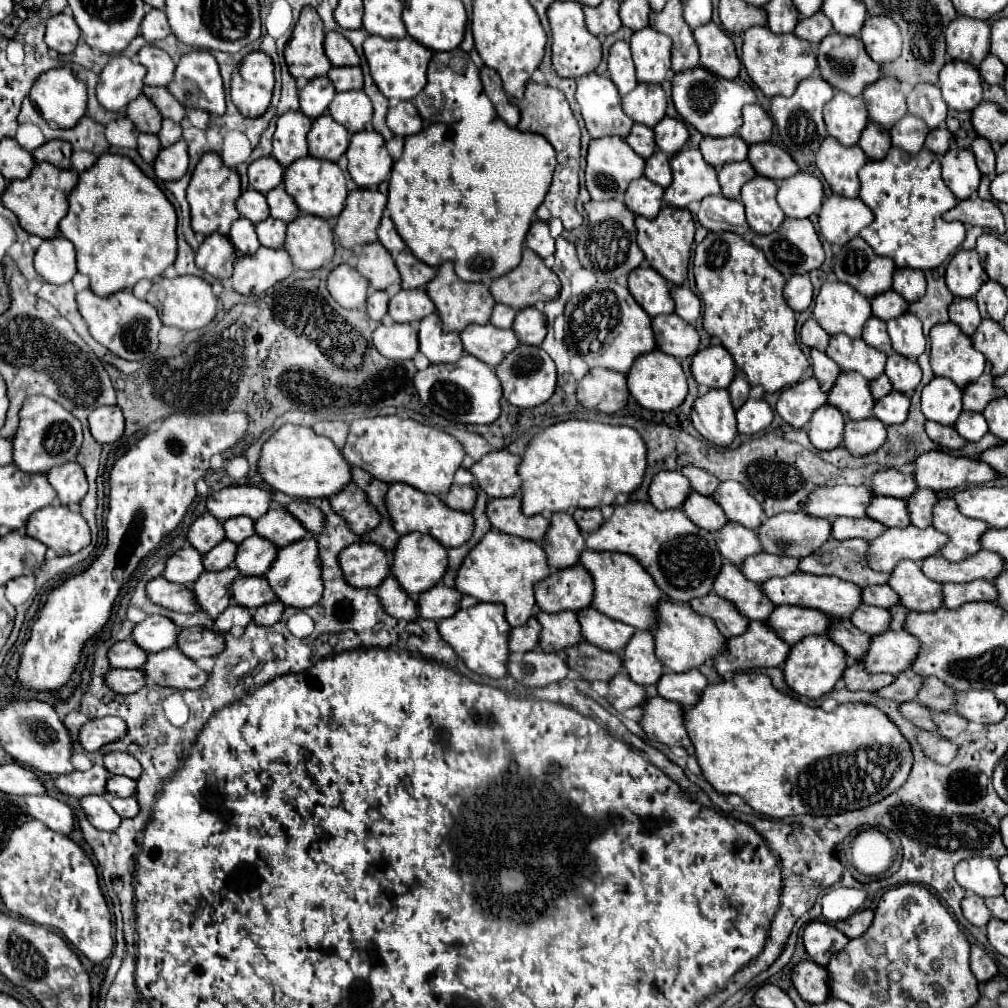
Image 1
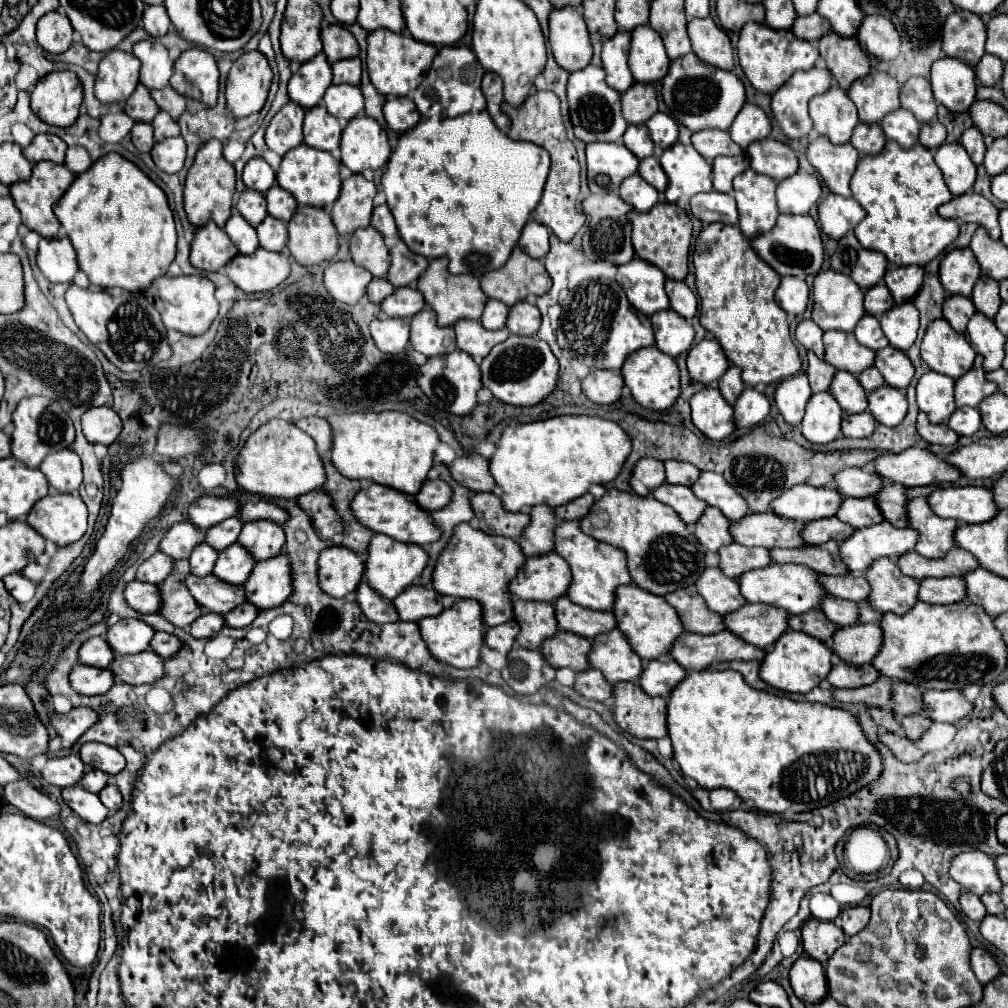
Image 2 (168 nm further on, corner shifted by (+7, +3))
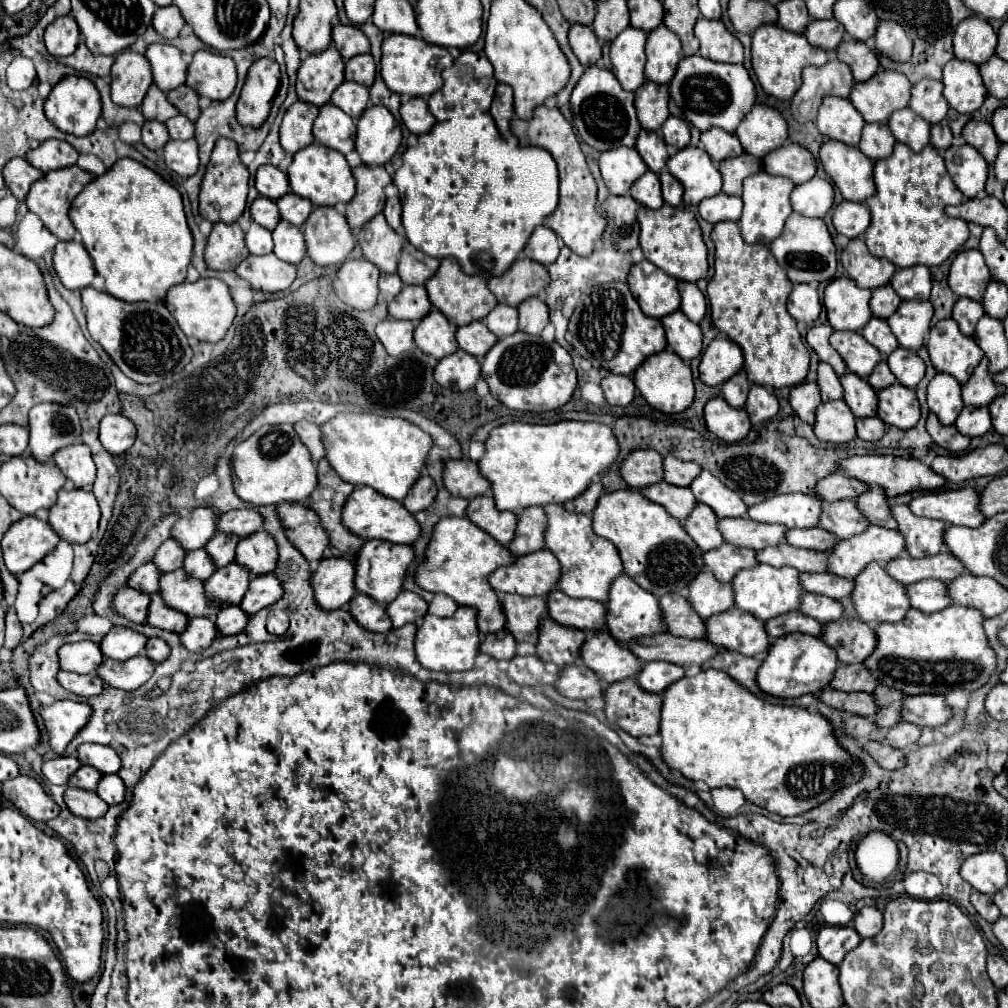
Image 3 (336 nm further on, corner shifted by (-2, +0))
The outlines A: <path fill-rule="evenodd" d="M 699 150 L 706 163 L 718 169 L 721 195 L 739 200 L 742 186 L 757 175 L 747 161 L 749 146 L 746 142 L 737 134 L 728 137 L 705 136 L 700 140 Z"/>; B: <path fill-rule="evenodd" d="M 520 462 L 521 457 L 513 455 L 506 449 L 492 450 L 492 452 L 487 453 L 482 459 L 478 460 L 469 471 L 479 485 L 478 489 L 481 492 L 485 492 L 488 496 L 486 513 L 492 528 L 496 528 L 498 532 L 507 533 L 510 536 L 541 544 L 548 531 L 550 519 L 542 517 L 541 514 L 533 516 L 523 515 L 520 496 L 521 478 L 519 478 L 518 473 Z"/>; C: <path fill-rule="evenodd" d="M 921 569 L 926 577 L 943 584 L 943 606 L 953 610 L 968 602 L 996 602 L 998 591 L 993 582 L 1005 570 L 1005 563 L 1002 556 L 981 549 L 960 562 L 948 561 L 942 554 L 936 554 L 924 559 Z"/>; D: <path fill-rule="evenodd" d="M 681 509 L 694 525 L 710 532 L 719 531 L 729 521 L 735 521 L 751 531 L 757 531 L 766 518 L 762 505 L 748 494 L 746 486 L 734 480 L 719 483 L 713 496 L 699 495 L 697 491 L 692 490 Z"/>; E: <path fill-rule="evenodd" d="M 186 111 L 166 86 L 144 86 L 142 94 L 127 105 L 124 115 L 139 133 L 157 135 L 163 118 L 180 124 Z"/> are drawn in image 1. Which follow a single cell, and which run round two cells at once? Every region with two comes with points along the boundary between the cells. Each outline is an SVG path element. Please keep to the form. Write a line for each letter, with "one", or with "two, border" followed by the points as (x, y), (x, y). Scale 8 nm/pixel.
A: two, border (746, 160), (725, 162), (718, 169)
B: two, border (519, 495), (503, 497), (488, 498)
C: two, border (992, 582), (976, 579), (968, 582), (946, 582), (943, 584)
D: two, border (713, 496), (713, 500), (729, 520)
E: two, border (142, 94), (151, 102), (162, 118)

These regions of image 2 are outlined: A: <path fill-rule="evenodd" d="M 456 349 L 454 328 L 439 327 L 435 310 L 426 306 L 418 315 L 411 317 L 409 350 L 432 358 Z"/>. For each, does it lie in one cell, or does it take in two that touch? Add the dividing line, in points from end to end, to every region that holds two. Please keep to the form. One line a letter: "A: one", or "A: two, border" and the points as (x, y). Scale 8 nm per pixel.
A: one

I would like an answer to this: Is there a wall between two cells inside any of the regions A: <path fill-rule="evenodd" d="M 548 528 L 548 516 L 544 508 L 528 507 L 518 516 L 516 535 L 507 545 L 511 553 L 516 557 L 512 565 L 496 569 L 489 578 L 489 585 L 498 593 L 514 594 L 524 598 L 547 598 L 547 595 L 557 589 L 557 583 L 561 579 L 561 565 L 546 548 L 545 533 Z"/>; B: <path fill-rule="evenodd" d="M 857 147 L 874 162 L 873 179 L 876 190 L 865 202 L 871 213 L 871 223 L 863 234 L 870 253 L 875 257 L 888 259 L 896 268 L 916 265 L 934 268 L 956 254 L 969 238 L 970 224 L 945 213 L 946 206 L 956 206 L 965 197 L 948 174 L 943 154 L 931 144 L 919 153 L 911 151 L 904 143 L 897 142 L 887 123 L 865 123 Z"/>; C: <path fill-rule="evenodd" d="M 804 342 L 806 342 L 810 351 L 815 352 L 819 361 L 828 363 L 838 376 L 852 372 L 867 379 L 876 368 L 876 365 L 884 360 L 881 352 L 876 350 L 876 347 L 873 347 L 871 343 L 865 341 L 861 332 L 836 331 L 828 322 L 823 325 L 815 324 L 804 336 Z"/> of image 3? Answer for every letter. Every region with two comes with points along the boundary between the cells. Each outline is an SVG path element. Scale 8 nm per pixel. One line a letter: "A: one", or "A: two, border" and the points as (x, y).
A: two, border (547, 548), (531, 552), (516, 557)
B: two, border (896, 141), (890, 154), (884, 158), (878, 158), (874, 162)
C: two, border (833, 330), (829, 336), (829, 342), (845, 364), (847, 371)

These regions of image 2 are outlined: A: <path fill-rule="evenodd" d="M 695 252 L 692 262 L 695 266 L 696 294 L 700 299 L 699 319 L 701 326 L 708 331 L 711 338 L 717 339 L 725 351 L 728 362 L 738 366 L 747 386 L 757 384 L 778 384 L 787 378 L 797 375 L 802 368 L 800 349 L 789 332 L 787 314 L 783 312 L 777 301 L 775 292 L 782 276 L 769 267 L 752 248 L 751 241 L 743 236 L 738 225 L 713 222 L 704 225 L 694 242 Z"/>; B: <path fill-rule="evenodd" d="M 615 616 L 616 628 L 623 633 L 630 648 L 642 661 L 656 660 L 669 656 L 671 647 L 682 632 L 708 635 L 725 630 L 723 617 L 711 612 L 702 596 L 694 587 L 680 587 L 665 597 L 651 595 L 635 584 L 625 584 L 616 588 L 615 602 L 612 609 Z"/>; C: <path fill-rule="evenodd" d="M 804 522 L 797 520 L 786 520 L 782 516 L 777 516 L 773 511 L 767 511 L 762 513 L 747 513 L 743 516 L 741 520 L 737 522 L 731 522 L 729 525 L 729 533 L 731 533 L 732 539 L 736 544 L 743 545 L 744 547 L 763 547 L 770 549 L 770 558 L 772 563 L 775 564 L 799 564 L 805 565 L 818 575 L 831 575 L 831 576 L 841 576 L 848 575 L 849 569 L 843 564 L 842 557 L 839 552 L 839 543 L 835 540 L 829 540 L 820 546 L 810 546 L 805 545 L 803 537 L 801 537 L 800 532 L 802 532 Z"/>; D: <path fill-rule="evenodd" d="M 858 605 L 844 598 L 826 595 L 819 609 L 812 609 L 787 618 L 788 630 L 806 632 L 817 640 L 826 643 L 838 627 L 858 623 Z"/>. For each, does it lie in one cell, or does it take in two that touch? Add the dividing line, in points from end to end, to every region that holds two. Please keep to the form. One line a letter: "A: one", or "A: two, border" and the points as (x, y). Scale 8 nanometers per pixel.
A: one
B: two, border (664, 597), (677, 613), (684, 630)
C: two, border (805, 545), (800, 547), (769, 548)
D: two, border (817, 609), (828, 619), (838, 626)

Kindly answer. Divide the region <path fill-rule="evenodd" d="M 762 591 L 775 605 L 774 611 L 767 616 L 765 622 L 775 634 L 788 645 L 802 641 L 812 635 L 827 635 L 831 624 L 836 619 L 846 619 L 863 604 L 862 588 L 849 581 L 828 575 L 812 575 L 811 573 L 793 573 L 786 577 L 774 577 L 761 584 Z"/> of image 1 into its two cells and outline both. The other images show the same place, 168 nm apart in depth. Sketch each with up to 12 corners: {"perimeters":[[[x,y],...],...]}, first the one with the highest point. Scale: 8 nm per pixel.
{"perimeters":[[[793,573],[761,584],[775,606],[846,619],[862,588],[828,575]],[[775,606],[765,622],[788,645],[827,635],[828,614]]]}

